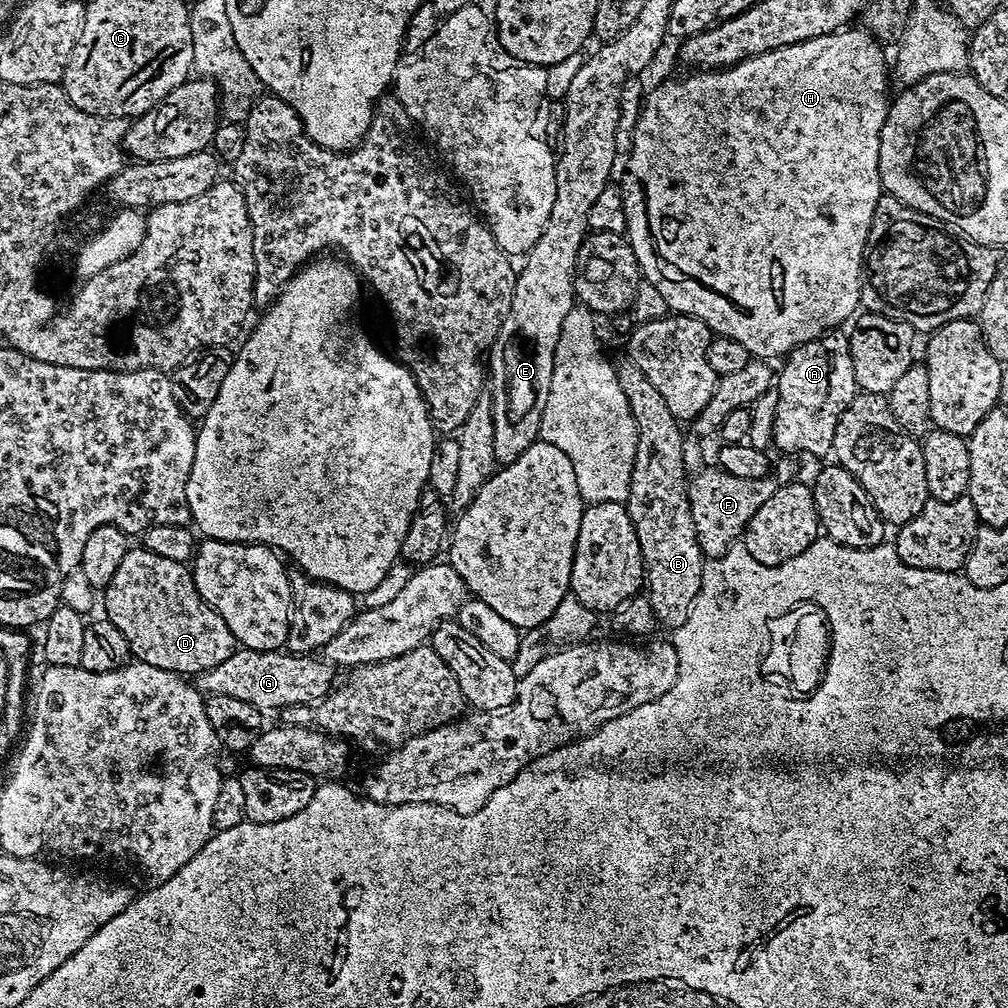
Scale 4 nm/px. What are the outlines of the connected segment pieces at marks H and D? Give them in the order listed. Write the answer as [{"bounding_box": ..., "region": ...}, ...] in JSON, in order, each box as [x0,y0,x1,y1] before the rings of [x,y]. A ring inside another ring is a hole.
[{"bounding_box":[618,26,890,358],"region":[[[849,26],[839,32],[831,32],[825,36],[810,38],[806,42],[783,44],[780,48],[764,52],[760,56],[752,56],[749,60],[743,60],[741,64],[732,65],[731,68],[693,71],[691,74],[688,74],[692,76],[686,77],[685,80],[668,80],[665,84],[658,85],[645,100],[642,100],[640,115],[636,117],[636,130],[632,135],[632,150],[626,156],[628,165],[624,168],[624,177],[618,181],[618,187],[624,199],[624,209],[626,210],[626,235],[640,263],[643,279],[649,280],[654,286],[658,286],[658,294],[662,294],[662,298],[666,298],[669,309],[673,313],[681,316],[697,316],[702,322],[706,322],[706,326],[712,329],[715,335],[729,336],[738,342],[742,342],[742,346],[746,346],[748,353],[756,358],[772,358],[768,356],[787,357],[788,353],[793,352],[799,344],[816,340],[819,336],[839,329],[841,327],[840,323],[843,320],[850,319],[849,321],[851,321],[857,315],[856,308],[859,309],[861,307],[860,286],[862,277],[866,272],[868,231],[872,225],[874,210],[878,206],[882,195],[878,150],[880,149],[882,126],[888,117],[888,106],[890,103],[890,95],[888,96],[890,72],[889,69],[888,72],[884,69],[884,52],[880,48],[883,48],[881,41],[877,40],[871,32],[860,26]]]},{"bounding_box":[102,546,238,678],"region":[[[143,546],[129,547],[126,558],[122,558],[122,563],[118,565],[118,570],[114,573],[114,578],[110,578],[108,587],[103,589],[102,596],[104,596],[103,615],[110,622],[114,622],[114,626],[118,626],[118,630],[122,630],[122,638],[126,638],[128,649],[131,650],[133,657],[141,664],[158,666],[158,670],[170,670],[171,672],[178,672],[185,677],[192,678],[195,677],[197,672],[210,670],[210,666],[218,666],[218,662],[230,658],[230,654],[235,652],[238,647],[236,639],[232,636],[230,626],[226,626],[226,622],[222,622],[220,615],[198,594],[198,590],[194,586],[194,578],[192,577],[189,565],[179,564],[170,558],[162,558],[162,554],[154,554],[150,550],[146,550]]]}]

